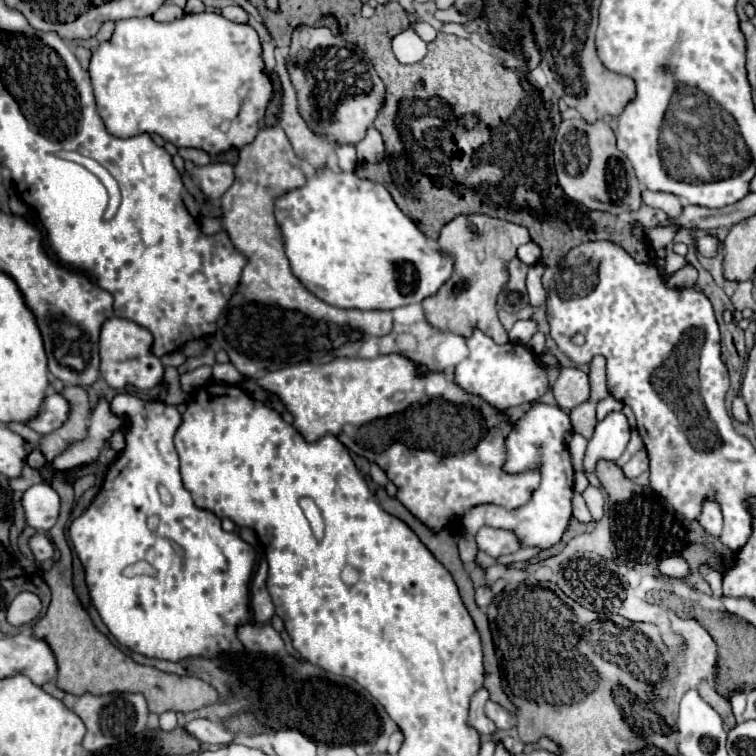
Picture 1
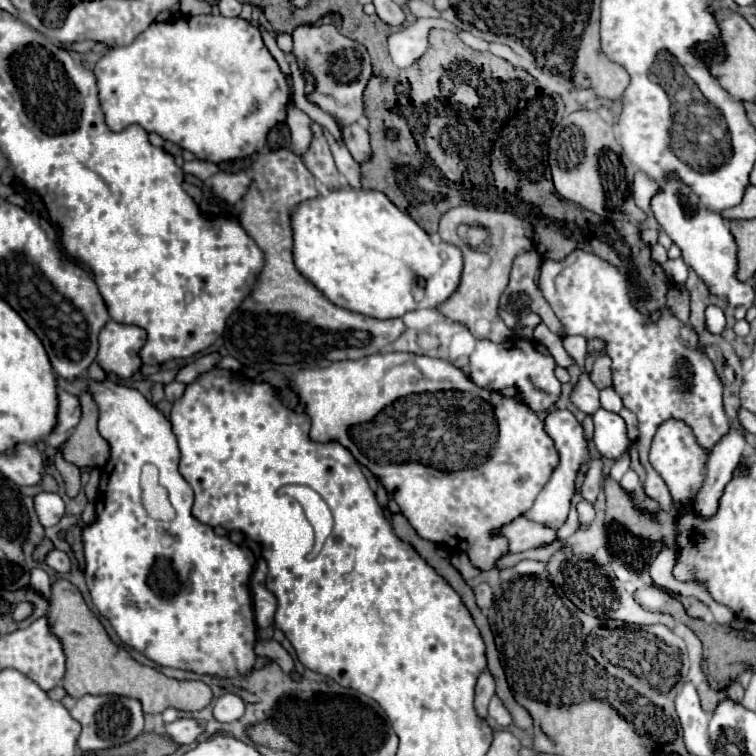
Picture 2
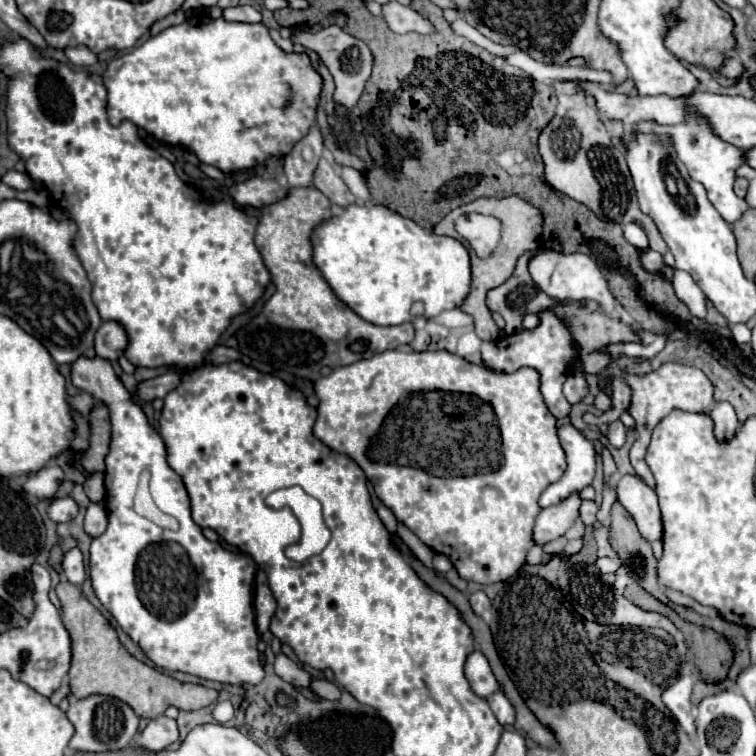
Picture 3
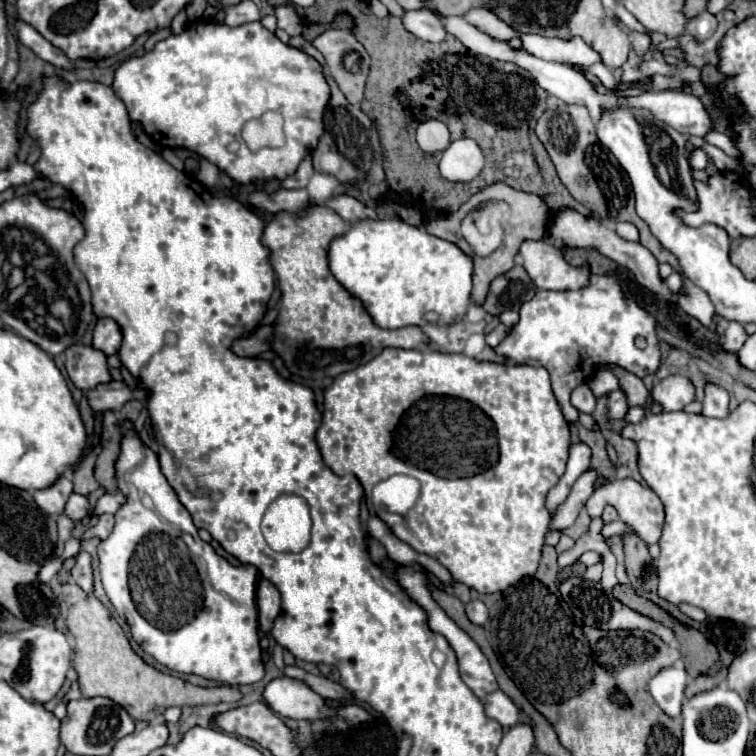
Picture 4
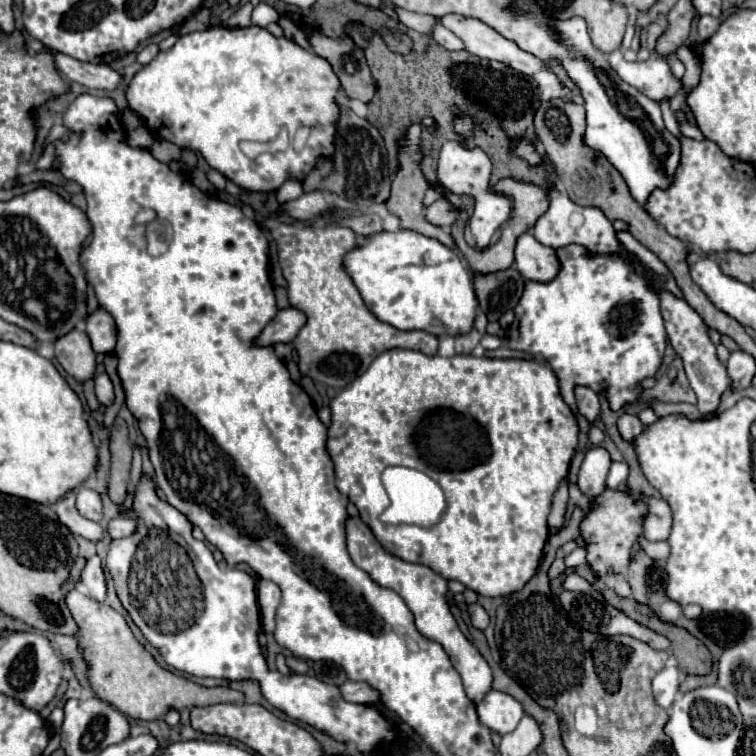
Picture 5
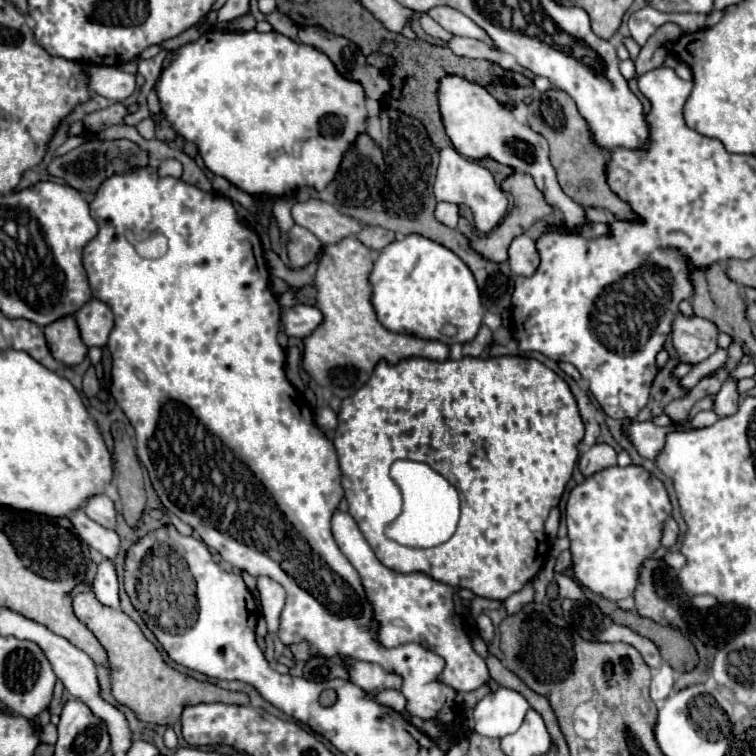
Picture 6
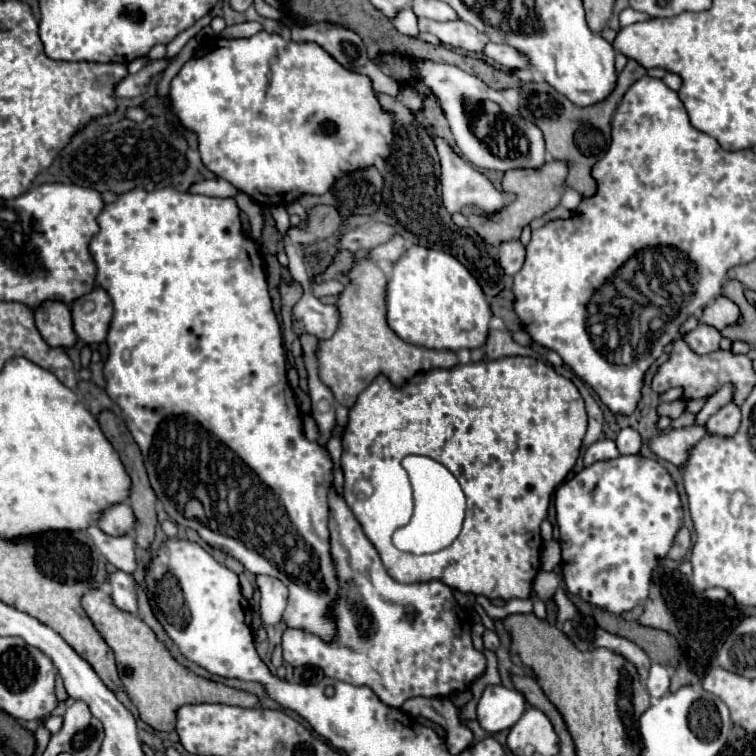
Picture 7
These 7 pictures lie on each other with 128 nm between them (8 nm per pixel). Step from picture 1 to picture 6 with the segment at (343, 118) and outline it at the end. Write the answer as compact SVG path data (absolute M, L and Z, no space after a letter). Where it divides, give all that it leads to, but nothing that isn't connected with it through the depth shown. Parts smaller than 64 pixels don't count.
M308 26L298 32L298 40L324 52L332 60L340 76L362 84L366 98L380 100L390 92L390 80L386 78L386 74L370 66L360 48L348 38L334 36L320 26Z

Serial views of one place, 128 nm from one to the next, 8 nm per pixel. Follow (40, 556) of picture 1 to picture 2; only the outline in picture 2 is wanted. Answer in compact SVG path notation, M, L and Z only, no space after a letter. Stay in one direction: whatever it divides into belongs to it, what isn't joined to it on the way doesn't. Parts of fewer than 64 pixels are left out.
M56 548L46 554L44 562L46 562L50 568L54 568L56 572L60 572L60 574L66 574L66 572L70 570L70 558L68 558L64 552L56 550Z

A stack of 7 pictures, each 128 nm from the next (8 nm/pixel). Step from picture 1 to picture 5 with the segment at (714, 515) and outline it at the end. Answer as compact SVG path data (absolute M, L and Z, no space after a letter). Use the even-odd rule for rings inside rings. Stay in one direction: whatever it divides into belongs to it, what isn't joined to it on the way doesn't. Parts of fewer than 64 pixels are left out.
M552 188L548 196L550 196L550 208L548 208L548 212L536 222L536 226L534 226L534 238L536 238L538 242L542 242L544 246L550 246L550 248L564 248L564 246L568 246L568 244L580 244L580 246L584 246L586 250L590 250L590 252L594 252L594 254L602 254L602 256L614 256L614 254L618 254L618 256L624 258L624 262L632 264L632 266L636 268L636 272L640 272L640 274L644 272L642 262L634 260L634 254L628 252L628 250L620 244L620 240L618 240L618 236L616 236L616 230L614 230L612 222L604 216L604 212L600 212L598 208L582 208L582 206L574 204L560 188ZM578 214L582 216L582 224L574 224L574 218L576 218ZM650 280L650 284L652 284L652 288L656 288L656 292L660 296L660 310L662 310L662 318L664 318L664 326L666 326L670 344L674 346L678 356L684 360L684 368L686 368L690 386L698 396L698 404L696 406L698 406L702 418L710 418L710 416L716 414L716 410L720 406L720 398L730 386L726 364L718 360L716 346L708 338L708 326L698 316L698 312L694 308L690 308L682 298L676 298L666 288L658 288L654 284L654 280Z

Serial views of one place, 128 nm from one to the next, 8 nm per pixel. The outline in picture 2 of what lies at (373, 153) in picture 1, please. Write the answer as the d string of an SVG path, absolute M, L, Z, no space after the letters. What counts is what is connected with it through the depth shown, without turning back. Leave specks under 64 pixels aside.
M352 124L348 128L342 128L344 134L344 146L350 150L352 158L362 164L372 156L372 148L370 148L370 134L362 124Z

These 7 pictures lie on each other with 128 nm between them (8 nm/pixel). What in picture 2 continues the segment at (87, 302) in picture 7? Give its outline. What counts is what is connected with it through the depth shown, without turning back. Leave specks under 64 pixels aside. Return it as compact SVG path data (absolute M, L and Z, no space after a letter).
M110 320L102 332L100 332L100 350L98 350L98 364L102 366L104 372L116 374L118 378L132 378L134 374L140 372L142 368L142 358L140 358L140 348L144 346L146 332L138 326L128 326L128 324L118 324Z

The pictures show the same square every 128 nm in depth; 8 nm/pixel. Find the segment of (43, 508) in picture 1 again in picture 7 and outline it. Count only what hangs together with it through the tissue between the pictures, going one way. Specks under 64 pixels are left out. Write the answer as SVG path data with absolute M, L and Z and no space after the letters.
M124 500L124 502L120 502L120 504L108 506L108 508L100 514L100 518L98 518L98 528L104 530L104 532L110 534L110 536L122 536L122 534L126 534L128 530L134 528L134 522L136 522L134 512L132 512L128 500Z

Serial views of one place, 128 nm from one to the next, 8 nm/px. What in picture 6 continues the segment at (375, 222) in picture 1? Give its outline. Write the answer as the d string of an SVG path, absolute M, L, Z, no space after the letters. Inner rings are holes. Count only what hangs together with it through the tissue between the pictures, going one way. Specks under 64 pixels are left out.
M420 234L404 236L384 246L374 260L368 280L376 316L392 332L442 340L446 344L464 344L476 336L482 324L484 308L480 304L480 290L468 266L452 250ZM444 324L456 326L456 336L444 336Z

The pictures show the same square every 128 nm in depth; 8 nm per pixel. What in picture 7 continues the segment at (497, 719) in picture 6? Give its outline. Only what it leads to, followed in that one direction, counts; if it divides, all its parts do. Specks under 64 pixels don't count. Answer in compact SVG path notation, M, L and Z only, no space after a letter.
M488 686L478 702L478 722L488 734L512 728L526 708L526 700L518 690L504 686Z

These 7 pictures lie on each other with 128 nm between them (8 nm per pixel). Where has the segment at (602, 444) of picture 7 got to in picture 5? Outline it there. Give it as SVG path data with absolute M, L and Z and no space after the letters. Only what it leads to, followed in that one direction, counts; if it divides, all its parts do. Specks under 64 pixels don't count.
M590 448L578 474L578 488L588 498L596 498L600 492L604 492L604 480L608 476L612 460L604 448Z

